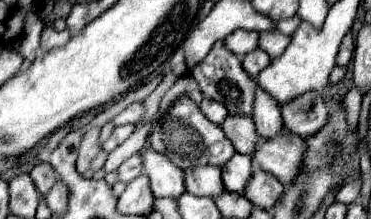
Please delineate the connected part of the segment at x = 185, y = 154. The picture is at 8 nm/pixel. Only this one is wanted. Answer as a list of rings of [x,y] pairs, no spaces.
[[[179,97],[163,115],[153,123],[153,129],[149,133],[149,147],[167,155],[177,167],[195,167],[195,165],[219,165],[223,167],[231,155],[235,153],[235,147],[225,137],[223,129],[215,123],[211,123],[199,109],[195,101],[189,97]]]

